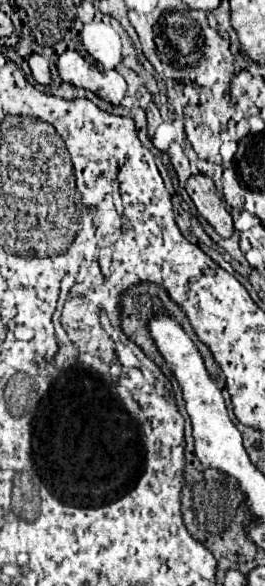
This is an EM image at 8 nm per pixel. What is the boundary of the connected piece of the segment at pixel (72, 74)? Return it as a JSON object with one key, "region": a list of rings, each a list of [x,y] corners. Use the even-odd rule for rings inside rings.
{"region":[[[63,52],[57,60],[57,70],[63,82],[73,84],[77,88],[91,90],[99,98],[119,106],[125,98],[125,80],[117,70],[101,70],[89,62],[79,52]]]}

